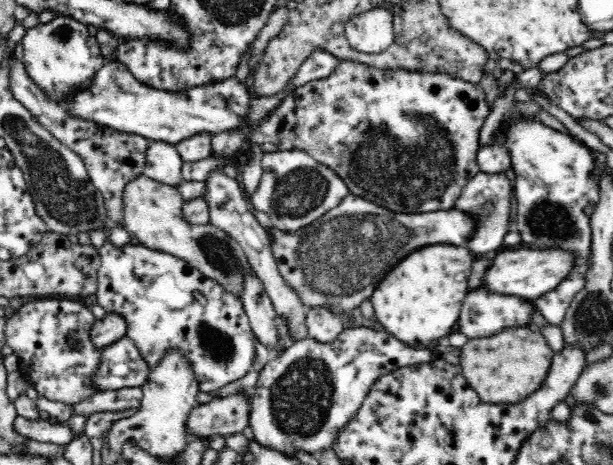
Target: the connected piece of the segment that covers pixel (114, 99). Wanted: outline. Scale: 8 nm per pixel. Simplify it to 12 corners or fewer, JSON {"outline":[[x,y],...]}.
{"outline":[[101,66],[61,105],[75,117],[177,144],[241,128],[235,75],[179,92]]}

